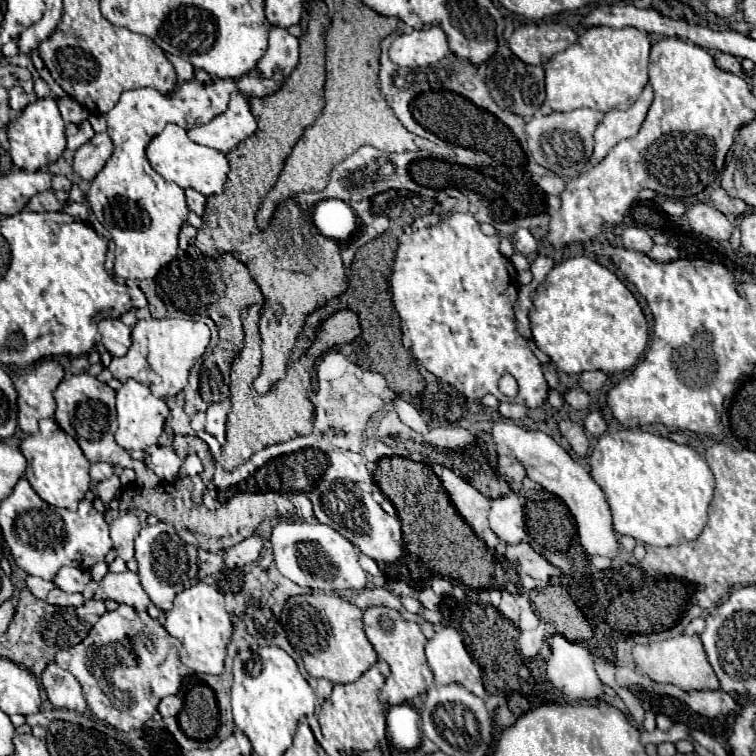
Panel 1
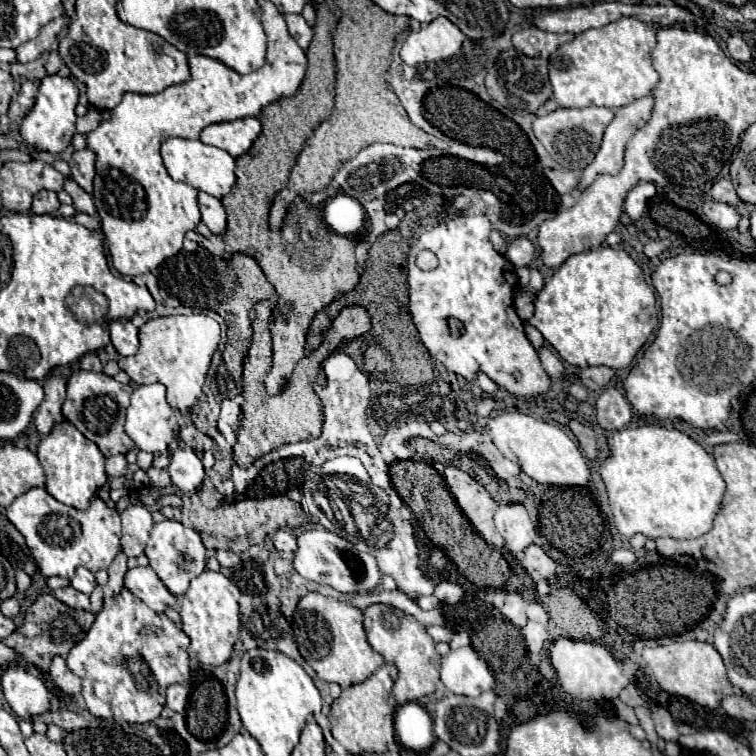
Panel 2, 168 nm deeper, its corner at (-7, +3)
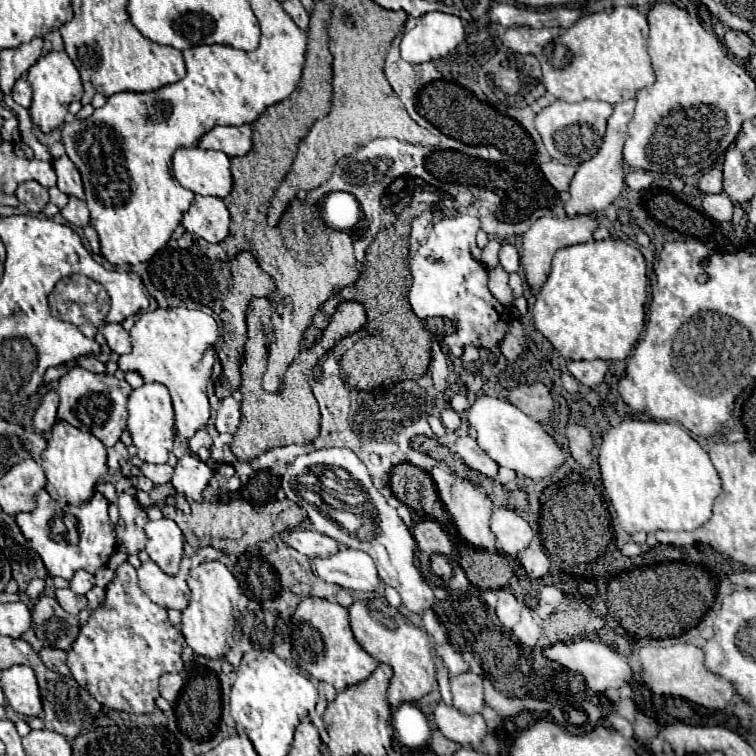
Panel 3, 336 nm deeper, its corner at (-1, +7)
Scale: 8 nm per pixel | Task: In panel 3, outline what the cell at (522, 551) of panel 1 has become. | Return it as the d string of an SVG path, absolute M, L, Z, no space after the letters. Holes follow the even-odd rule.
M527 548L519 554L518 560L531 580L541 579L549 571L550 560L544 550Z

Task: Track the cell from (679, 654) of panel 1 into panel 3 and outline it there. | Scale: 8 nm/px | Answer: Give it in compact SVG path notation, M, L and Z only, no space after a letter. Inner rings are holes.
M671 644L665 648L643 646L639 650L639 660L641 660L643 674L647 676L649 686L655 694L681 696L689 702L695 702L699 706L713 708L713 710L725 708L735 694L735 688L731 686L731 682L727 682L725 678L719 678L717 674L705 668L705 652L695 644Z

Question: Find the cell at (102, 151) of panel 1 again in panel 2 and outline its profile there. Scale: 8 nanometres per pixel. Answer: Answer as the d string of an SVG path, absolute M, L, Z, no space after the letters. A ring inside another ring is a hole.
M81 150L73 152L71 156L71 178L87 192L93 192L93 176L95 176L95 154L91 150Z

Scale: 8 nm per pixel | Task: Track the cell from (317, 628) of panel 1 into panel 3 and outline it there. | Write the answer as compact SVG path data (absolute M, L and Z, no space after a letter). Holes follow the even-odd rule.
M309 596L297 606L291 624L297 666L321 682L333 684L335 690L363 682L377 668L377 660L357 644L349 626L349 612L341 604Z

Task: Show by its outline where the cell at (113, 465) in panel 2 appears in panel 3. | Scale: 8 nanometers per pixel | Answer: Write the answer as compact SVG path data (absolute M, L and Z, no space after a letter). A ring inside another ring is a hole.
M117 442L115 446L111 446L107 450L107 464L109 468L115 468L119 470L121 466L125 466L129 460L129 454L127 454L127 448L123 446L123 442Z

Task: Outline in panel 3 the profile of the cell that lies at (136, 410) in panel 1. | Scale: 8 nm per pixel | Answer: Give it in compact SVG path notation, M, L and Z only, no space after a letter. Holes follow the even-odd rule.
M143 384L141 388L133 390L127 400L127 430L131 432L133 444L137 448L137 456L145 462L163 464L167 462L167 456L173 448L173 436L175 436L175 420L173 420L173 406L169 390L163 384Z

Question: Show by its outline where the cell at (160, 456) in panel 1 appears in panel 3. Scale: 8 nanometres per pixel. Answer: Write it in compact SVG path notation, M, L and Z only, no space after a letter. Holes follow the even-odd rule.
M185 454L177 460L171 484L177 492L201 502L201 492L205 490L211 474L211 468L203 460L199 460L195 454Z

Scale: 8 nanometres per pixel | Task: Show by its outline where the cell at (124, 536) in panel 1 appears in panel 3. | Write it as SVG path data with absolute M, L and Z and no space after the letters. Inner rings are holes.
M121 494L117 504L119 504L119 522L115 528L117 542L123 552L137 554L139 550L145 548L147 542L147 536L143 532L147 524L145 508L139 506L139 502L129 494Z

